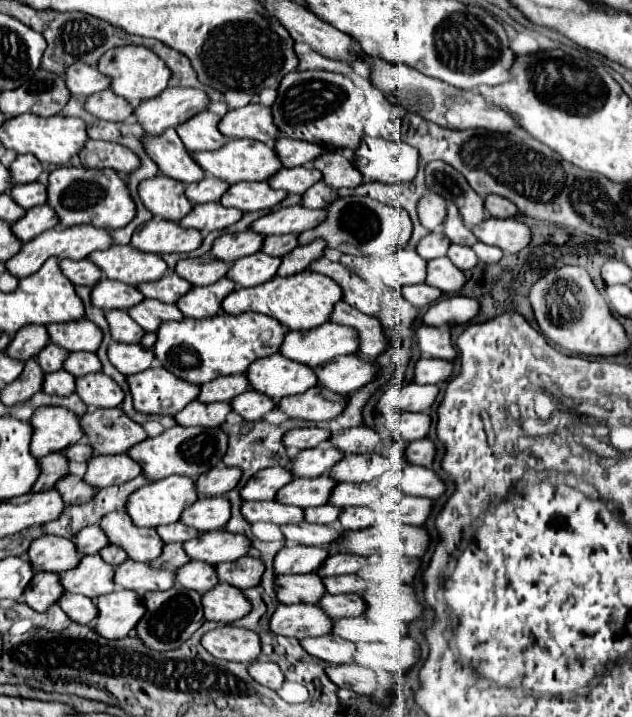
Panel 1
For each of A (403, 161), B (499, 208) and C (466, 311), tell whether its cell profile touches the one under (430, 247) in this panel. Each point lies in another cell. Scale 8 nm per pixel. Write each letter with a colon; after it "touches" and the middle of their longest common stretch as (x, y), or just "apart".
A: apart
B: apart
C: apart

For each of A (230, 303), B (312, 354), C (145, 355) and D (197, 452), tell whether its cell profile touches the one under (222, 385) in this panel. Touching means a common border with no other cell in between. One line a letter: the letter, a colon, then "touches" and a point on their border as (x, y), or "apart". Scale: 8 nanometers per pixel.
A: apart
B: apart
C: apart
D: apart

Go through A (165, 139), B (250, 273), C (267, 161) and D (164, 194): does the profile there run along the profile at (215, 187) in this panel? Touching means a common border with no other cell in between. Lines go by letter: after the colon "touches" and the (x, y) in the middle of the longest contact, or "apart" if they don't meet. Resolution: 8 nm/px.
A: touches (196, 180)
B: apart
C: touches (217, 178)
D: touches (186, 196)

